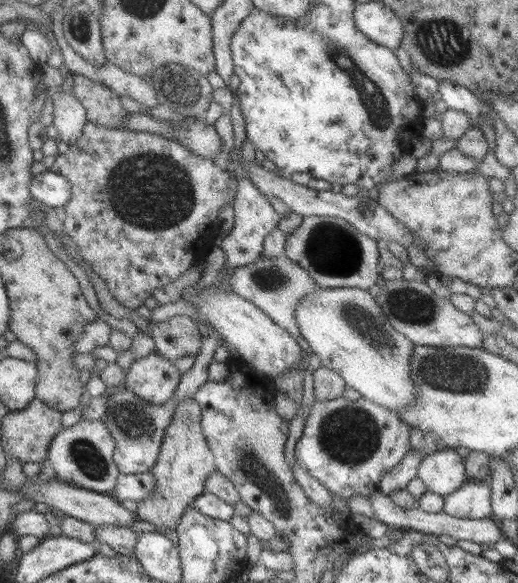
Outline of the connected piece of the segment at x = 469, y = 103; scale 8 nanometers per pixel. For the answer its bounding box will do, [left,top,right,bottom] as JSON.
[437,79,482,128]

